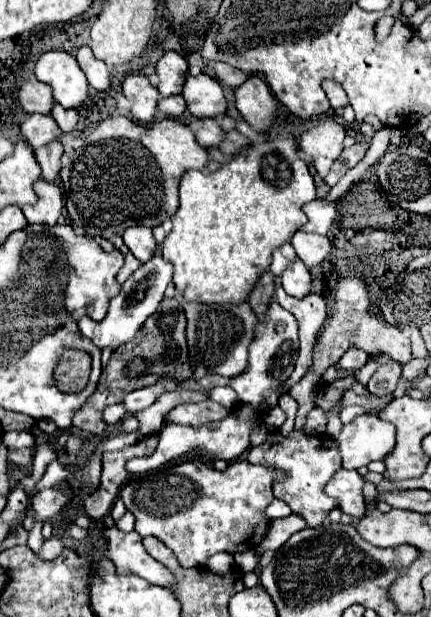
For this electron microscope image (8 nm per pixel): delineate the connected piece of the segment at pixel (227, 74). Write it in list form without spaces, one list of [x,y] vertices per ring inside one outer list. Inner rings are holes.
[[[213,62],[213,72],[229,88],[239,88],[249,78],[245,72],[241,72],[239,68],[233,68],[233,66],[225,64],[225,62]]]

